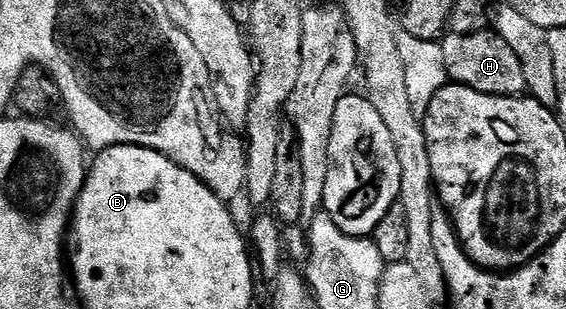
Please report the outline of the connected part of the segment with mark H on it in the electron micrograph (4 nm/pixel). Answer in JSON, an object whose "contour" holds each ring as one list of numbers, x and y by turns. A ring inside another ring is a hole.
{"contour":[[486,30,465,36,449,34,441,43,444,67,454,83,487,95,520,97,526,91,519,59,507,42,494,31]]}

